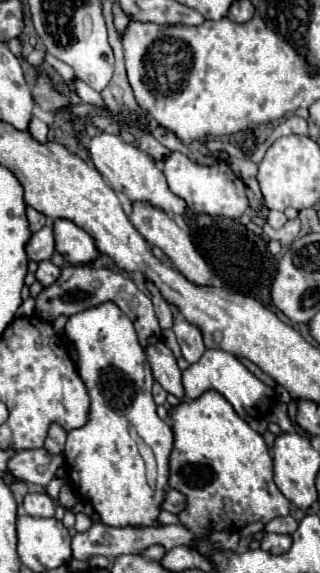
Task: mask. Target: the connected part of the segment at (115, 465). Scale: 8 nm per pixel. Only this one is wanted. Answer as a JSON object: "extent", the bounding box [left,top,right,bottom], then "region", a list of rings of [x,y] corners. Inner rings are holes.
{"extent":[65,302,173,526],"region":[[[107,302],[69,316],[65,334],[79,352],[79,376],[91,400],[87,424],[67,434],[67,474],[73,486],[79,488],[79,494],[99,512],[103,524],[157,526],[155,520],[165,494],[163,486],[169,476],[173,432],[155,412],[157,406],[151,396],[153,374],[137,340],[137,332],[125,312],[117,304]],[[137,438],[151,446],[157,458],[159,474],[155,488],[147,484],[145,462],[137,450]]]}

